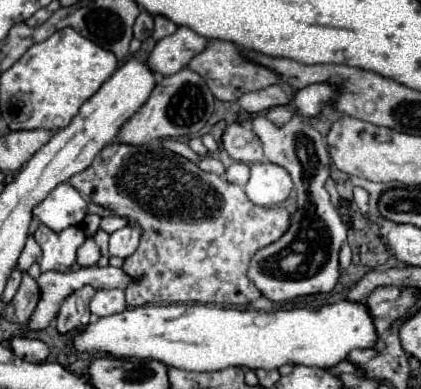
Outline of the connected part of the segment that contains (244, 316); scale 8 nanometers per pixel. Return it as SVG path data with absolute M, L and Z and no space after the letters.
M338 301L320 309L256 311L210 305L144 305L132 307L74 333L76 351L104 351L114 357L156 359L184 371L220 371L226 367L280 369L282 365L308 365L330 369L354 349L372 349L378 333L368 307L360 301Z

